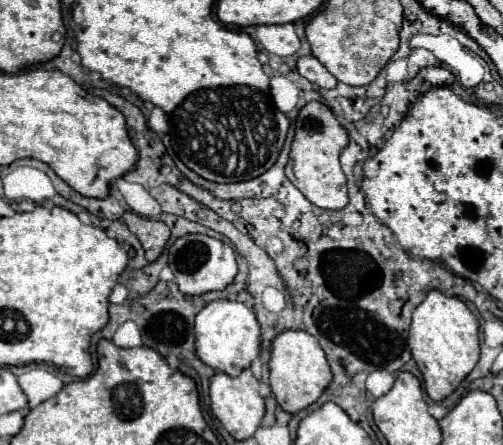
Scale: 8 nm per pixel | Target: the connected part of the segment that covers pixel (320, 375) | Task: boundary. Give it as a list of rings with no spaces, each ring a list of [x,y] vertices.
[[[285,330],[273,340],[273,356],[269,366],[271,366],[273,396],[277,404],[289,414],[297,414],[309,408],[313,402],[317,402],[323,390],[333,380],[325,352],[321,350],[319,342],[309,332],[303,330]]]

